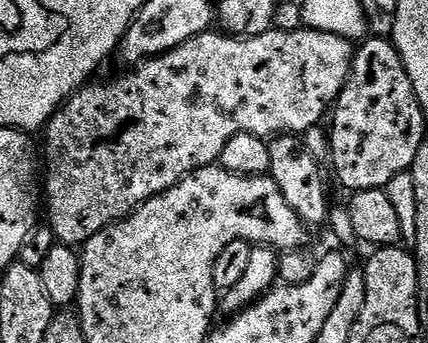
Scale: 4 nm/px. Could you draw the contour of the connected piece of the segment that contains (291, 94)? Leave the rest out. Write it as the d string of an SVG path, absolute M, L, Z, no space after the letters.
M210 29L167 53L156 55L153 59L146 59L144 63L126 70L129 71L126 75L121 75L118 79L111 80L110 83L90 82L73 94L70 99L66 99L43 128L43 136L45 135L43 199L44 202L45 199L49 202L47 225L53 230L54 240L61 245L83 245L91 237L95 237L95 233L107 229L112 223L118 223L120 219L125 219L131 212L138 211L144 203L151 201L151 197L171 189L179 181L183 181L183 177L187 177L204 167L214 166L220 160L223 148L227 146L227 141L231 141L231 137L235 137L235 133L251 133L258 135L260 139L268 140L270 137L278 135L300 136L305 133L301 131L311 130L324 115L326 118L330 114L337 98L341 96L341 91L353 69L354 54L355 47L350 40L331 32L308 29L297 31L274 29L262 35L238 37Z

